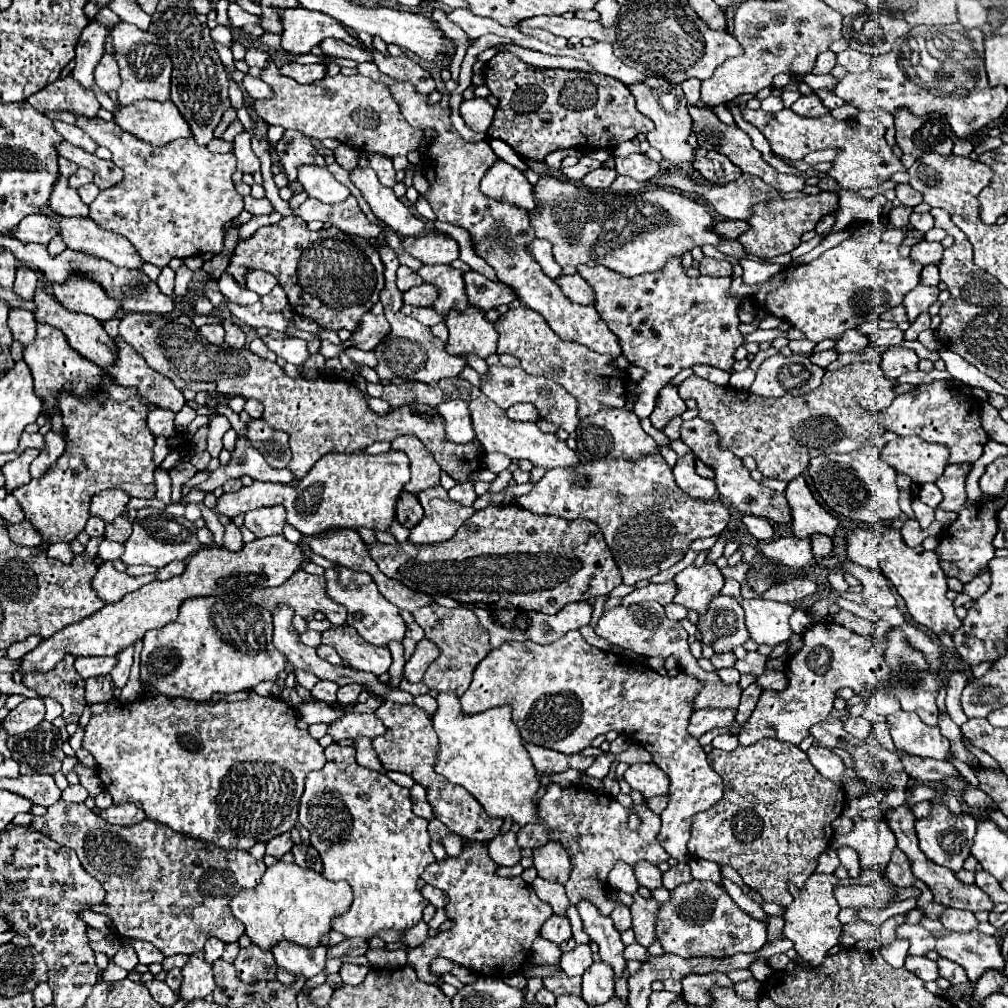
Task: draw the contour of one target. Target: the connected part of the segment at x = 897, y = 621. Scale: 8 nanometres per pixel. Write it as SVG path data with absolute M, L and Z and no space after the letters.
M897 608L883 609L880 618L886 620L891 627L897 627L905 622L904 615Z

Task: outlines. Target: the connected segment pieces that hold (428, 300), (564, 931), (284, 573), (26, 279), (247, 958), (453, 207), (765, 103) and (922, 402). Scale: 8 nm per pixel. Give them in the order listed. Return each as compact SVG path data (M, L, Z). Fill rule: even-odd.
M425 283L425 285L419 285L419 287L405 291L403 301L409 305L417 305L417 307L431 307L433 301L437 299L437 295L439 295L439 289Z
M551 915L545 925L541 927L541 937L551 941L551 943L563 943L567 939L571 939L571 925L567 917L559 917L559 915Z
M283 535L255 539L253 543L245 543L241 551L229 551L225 547L203 547L187 561L183 575L169 581L153 581L149 585L143 585L141 589L125 595L121 601L107 603L93 617L67 625L49 639L43 639L37 649L29 651L21 659L19 673L51 671L67 653L75 657L117 655L121 649L133 645L135 641L141 641L147 631L161 629L163 625L173 623L185 599L205 595L251 595L257 589L279 587L293 573L303 569L305 561L309 561L305 551L299 545L289 543Z
M19 265L17 277L15 277L15 293L23 299L33 299L33 293L37 289L37 281L39 281L39 275L35 269Z
M253 943L247 949L239 951L233 965L237 967L237 977L243 983L257 983L257 981L265 981L265 979L275 979L275 973L277 973L277 965L273 961L273 955Z
M361 63L357 71L373 81L385 83L391 89L395 101L401 105L403 117L411 127L417 127L421 131L431 129L435 133L427 151L421 157L421 173L429 181L429 193L425 193L423 197L429 201L437 219L467 229L473 239L473 251L495 269L499 281L511 285L517 291L517 295L529 309L545 317L545 321L557 333L559 339L585 345L595 353L619 357L621 347L617 345L617 337L609 333L609 327L597 317L595 309L591 309L591 305L585 307L585 305L571 303L561 293L561 289L557 289L555 281L549 279L539 267L539 263L533 259L531 251L527 249L527 243L535 239L533 227L529 225L529 213L517 205L495 201L481 193L479 183L487 173L487 169L497 161L497 155L493 153L489 143L463 141L457 129L451 125L449 119L451 109L441 107L439 103L429 105L427 95L419 93L409 81L395 81L389 75L383 75L373 63Z
M769 95L767 99L761 101L761 109L767 111L767 113L777 113L783 109L783 101L779 95Z
M943 381L921 385L911 393L899 395L885 411L879 413L879 421L897 435L917 435L927 443L943 443L949 447L949 463L977 461L989 441L981 427L981 415L977 405L959 389L947 387Z

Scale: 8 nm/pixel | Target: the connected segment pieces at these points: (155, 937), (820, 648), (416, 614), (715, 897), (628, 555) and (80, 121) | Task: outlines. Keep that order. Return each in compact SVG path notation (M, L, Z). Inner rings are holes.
M59 799L47 807L47 815L33 817L29 829L45 833L59 845L73 849L77 855L81 853L79 859L83 869L93 875L107 893L105 901L93 905L91 911L107 915L113 921L119 937L147 941L165 957L177 953L193 955L195 951L203 949L209 937L217 937L223 943L237 941L245 933L245 927L233 917L233 913L229 913L229 901L237 895L237 889L253 889L253 885L257 885L265 873L265 863L255 859L249 851L225 851L149 819L131 827L109 825L105 819L87 809L85 803L67 803Z
M831 621L811 625L803 635L803 649L785 665L787 689L781 693L763 691L753 715L737 735L739 745L753 745L765 737L799 745L805 737L809 737L809 729L815 723L829 717L835 693L841 687L863 693L877 689L881 681L891 677L891 667L885 663L885 641L887 637L883 639L883 645L879 645L877 639L861 637Z
M431 603L421 609L415 609L411 615L415 623L425 631L425 637L429 637L433 643L437 643L437 647L441 647L441 657L429 665L423 683L433 691L451 691L457 697L461 697L471 685L475 667L491 651L489 633L479 625L477 617L469 609L461 607L447 609Z
M689 881L671 891L671 899L659 905L657 921L655 921L655 937L661 943L665 953L679 957L731 957L735 953L755 953L767 941L767 923L753 919L749 913L741 911L733 899L725 893L725 889L713 881Z
M649 453L637 461L591 461L575 469L551 469L531 493L517 497L515 505L537 515L593 521L613 551L625 585L649 581L659 571L669 569L685 557L695 539L721 535L731 517L729 507L719 499L699 501L681 491L673 481L671 467L659 453ZM577 477L585 477L589 485L581 487Z
M77 115L75 125L81 127L97 145L107 147L113 153L113 163L117 163L125 177L123 183L105 189L97 195L97 199L89 205L89 217L103 229L123 235L131 241L131 245L137 249L141 259L145 263L151 263L155 267L165 267L173 257L187 259L201 253L221 253L223 249L223 235L227 221L235 219L243 211L243 197L235 191L231 175L235 173L235 157L233 153L215 155L209 153L207 147L197 145L193 137L187 139L175 139L169 145L153 147L141 139L135 139L133 135L125 133L117 123L109 123L103 119L87 119L83 115Z

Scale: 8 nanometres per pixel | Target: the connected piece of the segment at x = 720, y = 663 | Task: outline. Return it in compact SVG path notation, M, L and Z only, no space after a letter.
M715 653L715 655L711 657L711 663L715 665L715 669L733 667L733 663L735 663L735 655L733 655L733 653Z

